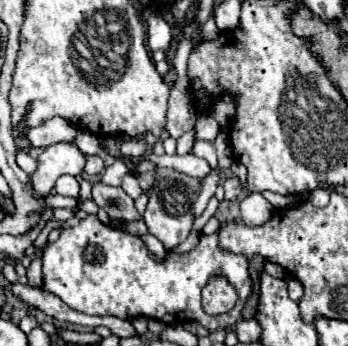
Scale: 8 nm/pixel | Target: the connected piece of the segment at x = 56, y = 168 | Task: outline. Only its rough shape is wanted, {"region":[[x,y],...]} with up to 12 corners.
{"region":[[56,143],[38,157],[36,195],[48,195],[60,175],[80,175],[86,155]]}

